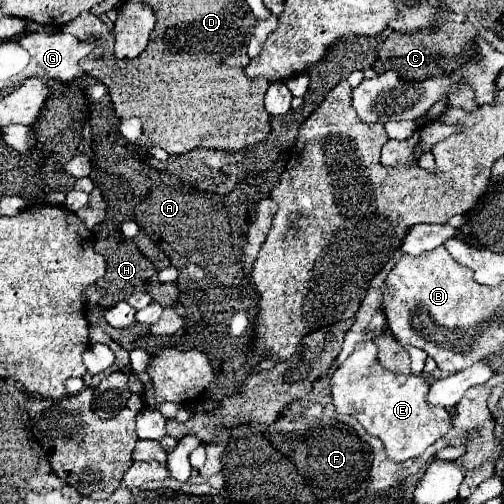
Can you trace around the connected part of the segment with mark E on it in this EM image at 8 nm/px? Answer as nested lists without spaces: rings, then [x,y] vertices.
[[[372,339],[360,341],[352,355],[338,367],[330,379],[330,395],[338,413],[356,417],[364,429],[384,441],[386,453],[394,461],[418,457],[440,435],[450,429],[450,415],[446,409],[432,409],[426,405],[428,383],[416,375],[394,375],[378,361],[378,347]]]

